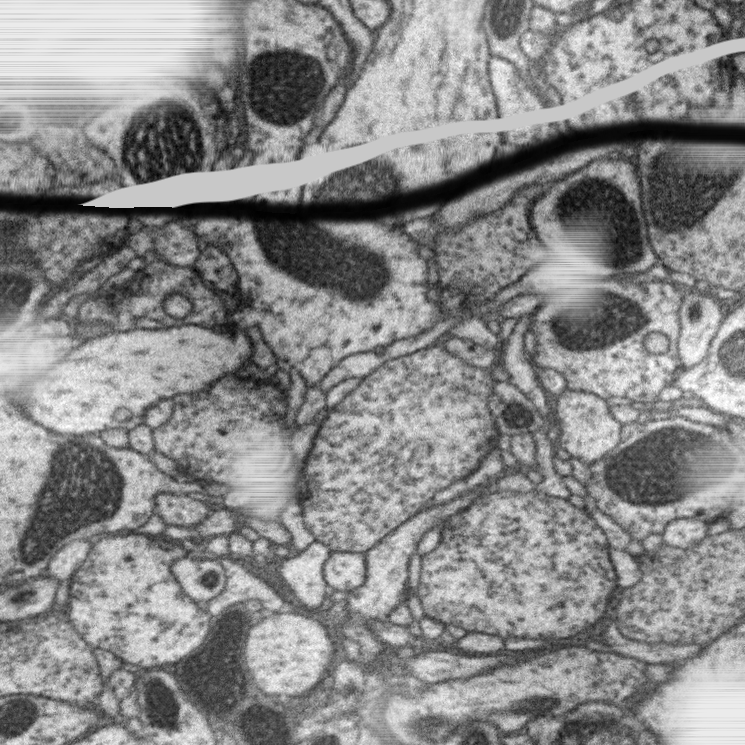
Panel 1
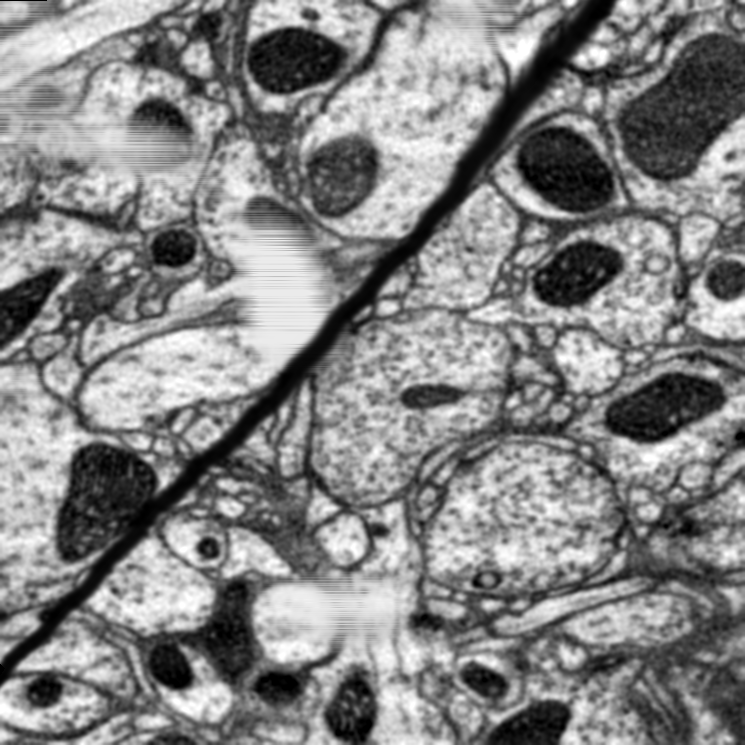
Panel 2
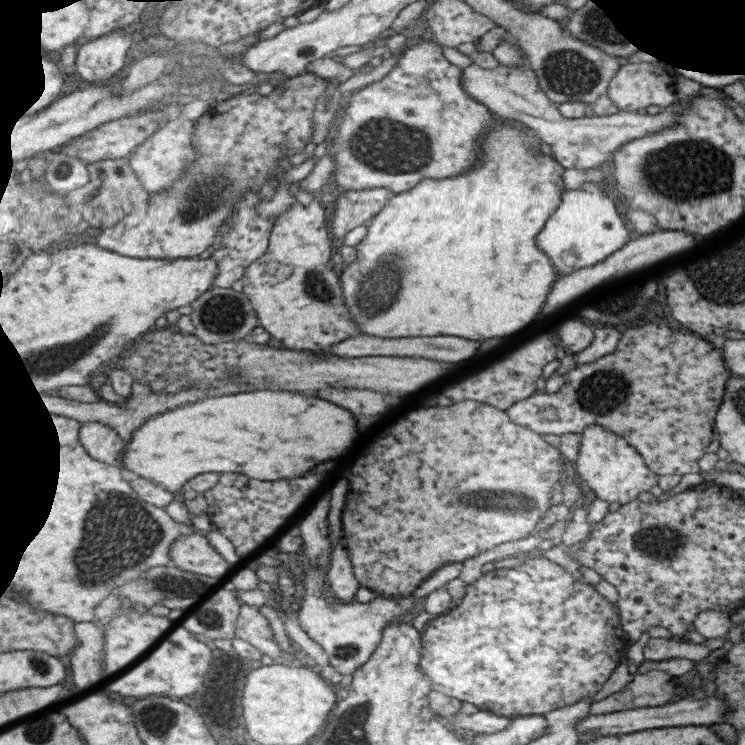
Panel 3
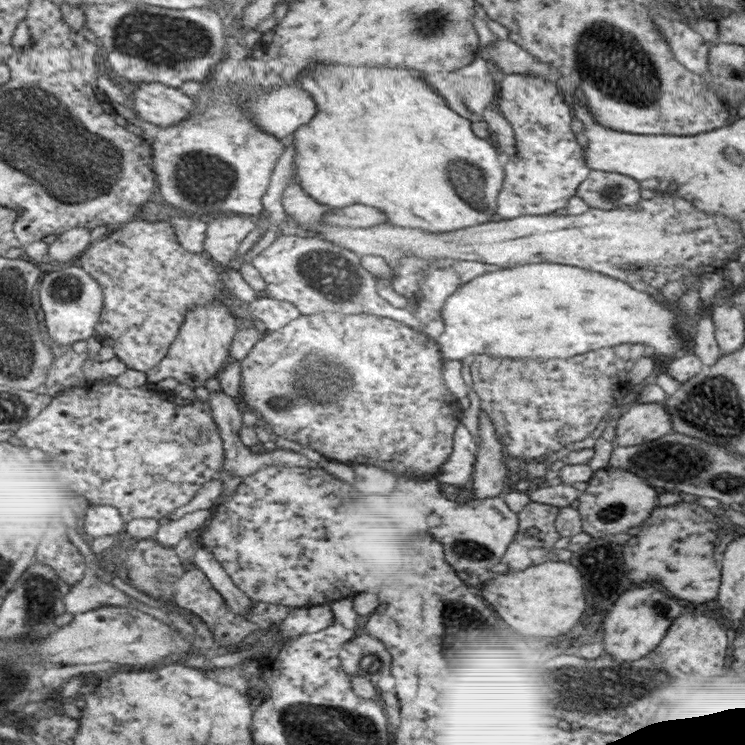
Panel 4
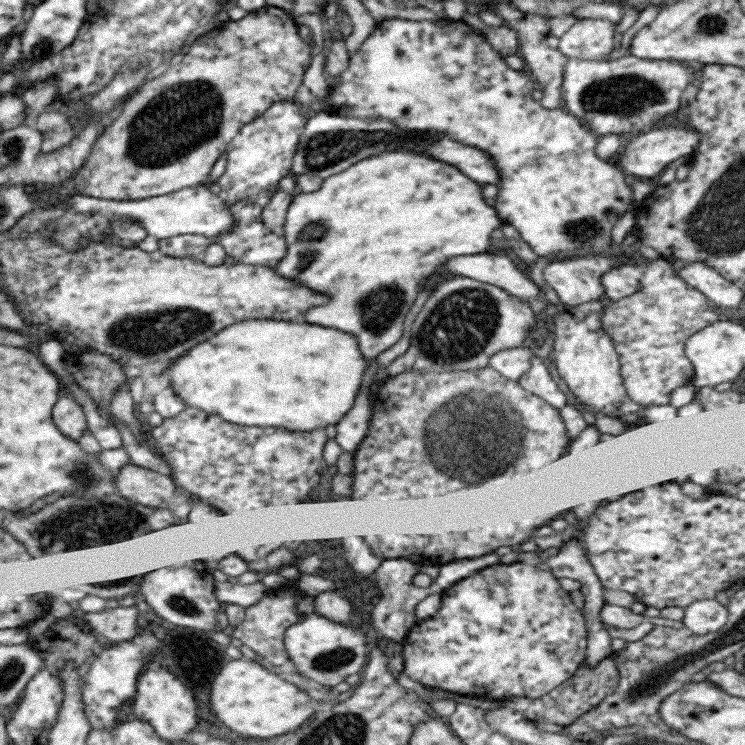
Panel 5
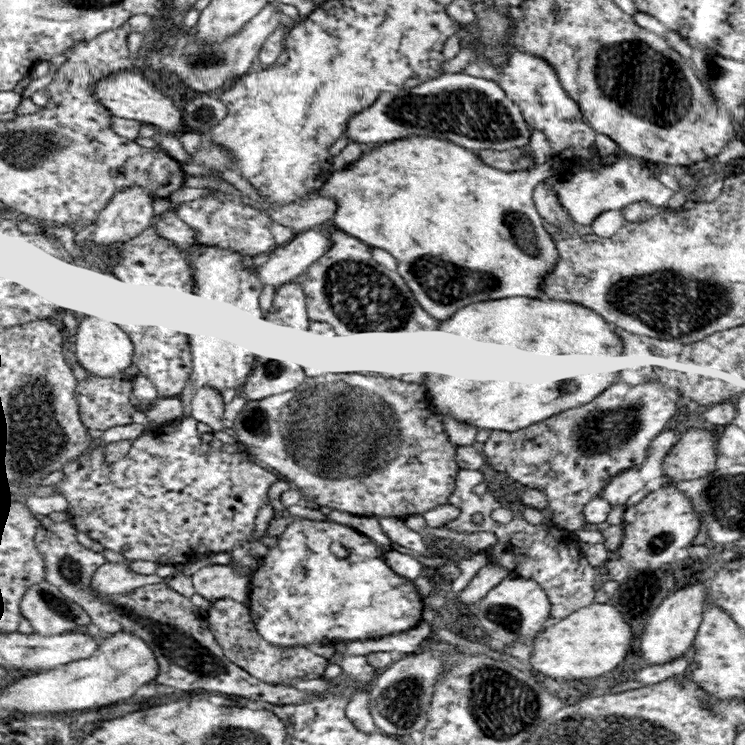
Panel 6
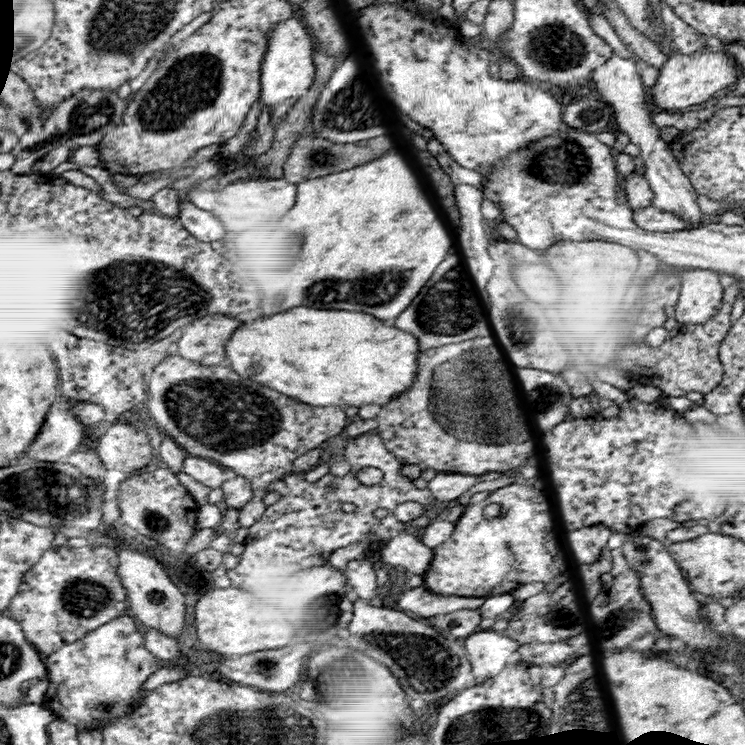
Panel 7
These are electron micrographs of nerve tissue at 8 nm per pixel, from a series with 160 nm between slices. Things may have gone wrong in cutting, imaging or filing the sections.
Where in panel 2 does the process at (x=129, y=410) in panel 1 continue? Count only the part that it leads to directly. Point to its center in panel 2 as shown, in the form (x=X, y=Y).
(x=138, y=390)

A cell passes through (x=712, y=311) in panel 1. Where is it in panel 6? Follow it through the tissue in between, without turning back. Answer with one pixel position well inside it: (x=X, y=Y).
(x=128, y=215)

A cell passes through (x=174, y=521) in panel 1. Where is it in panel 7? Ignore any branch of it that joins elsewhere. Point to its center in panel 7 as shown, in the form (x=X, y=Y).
(x=124, y=447)

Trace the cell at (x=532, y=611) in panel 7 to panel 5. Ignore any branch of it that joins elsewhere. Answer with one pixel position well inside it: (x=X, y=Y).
(x=583, y=690)

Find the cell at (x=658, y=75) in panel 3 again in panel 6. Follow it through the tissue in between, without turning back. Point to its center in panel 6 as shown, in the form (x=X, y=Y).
(x=227, y=13)

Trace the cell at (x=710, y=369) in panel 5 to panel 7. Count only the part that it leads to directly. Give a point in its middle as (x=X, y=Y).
(x=700, y=293)

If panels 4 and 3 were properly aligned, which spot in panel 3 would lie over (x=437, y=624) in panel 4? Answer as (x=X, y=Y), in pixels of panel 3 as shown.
(x=373, y=730)

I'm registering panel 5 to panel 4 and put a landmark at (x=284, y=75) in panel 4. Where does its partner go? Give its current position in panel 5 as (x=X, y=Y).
(x=509, y=135)

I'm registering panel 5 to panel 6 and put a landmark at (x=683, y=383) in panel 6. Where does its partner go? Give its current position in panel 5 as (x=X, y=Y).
(x=134, y=405)

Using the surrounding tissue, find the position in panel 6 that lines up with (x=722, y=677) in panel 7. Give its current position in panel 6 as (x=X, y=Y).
(x=92, y=711)

